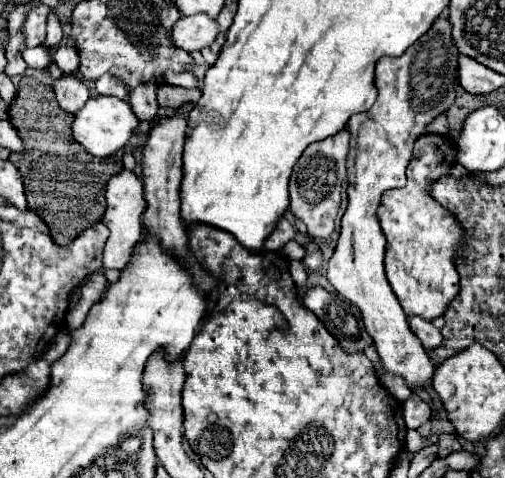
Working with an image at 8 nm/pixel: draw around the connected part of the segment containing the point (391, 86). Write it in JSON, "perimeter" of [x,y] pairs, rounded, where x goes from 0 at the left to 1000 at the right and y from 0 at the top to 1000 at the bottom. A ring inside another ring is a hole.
{"perimeter":[[[822,96],[786,121],[758,117],[743,142],[743,176],[750,188],[743,218],[727,234],[695,243],[687,259],[695,276],[695,314],[687,326],[691,431],[675,456],[675,494],[648,556],[648,586],[679,623],[695,628],[715,649],[758,770],[770,782],[798,791],[810,816],[822,820],[853,808],[861,762],[850,753],[830,707],[810,690],[806,661],[762,582],[758,531],[766,502],[747,439],[766,397],[798,393],[806,385],[802,356],[818,326],[818,301],[865,243],[889,230],[901,213],[901,184],[869,184],[861,172],[846,176],[826,167]]]}

